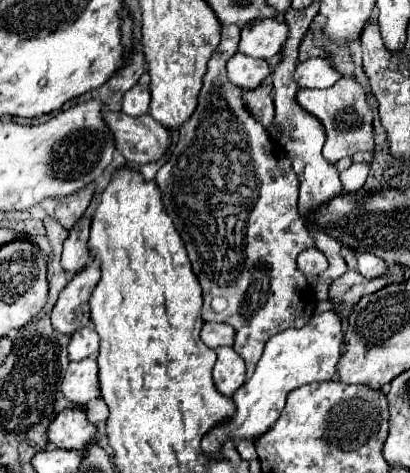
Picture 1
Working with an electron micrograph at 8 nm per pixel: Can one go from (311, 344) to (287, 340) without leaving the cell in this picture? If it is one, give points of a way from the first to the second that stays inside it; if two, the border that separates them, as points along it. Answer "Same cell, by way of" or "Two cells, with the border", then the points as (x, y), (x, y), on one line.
Same cell, by way of (300, 357)

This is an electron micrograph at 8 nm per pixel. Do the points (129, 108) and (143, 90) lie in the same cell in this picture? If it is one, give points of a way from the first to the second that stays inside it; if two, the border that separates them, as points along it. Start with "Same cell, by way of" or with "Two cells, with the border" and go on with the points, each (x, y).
Same cell, by way of (128, 101)

